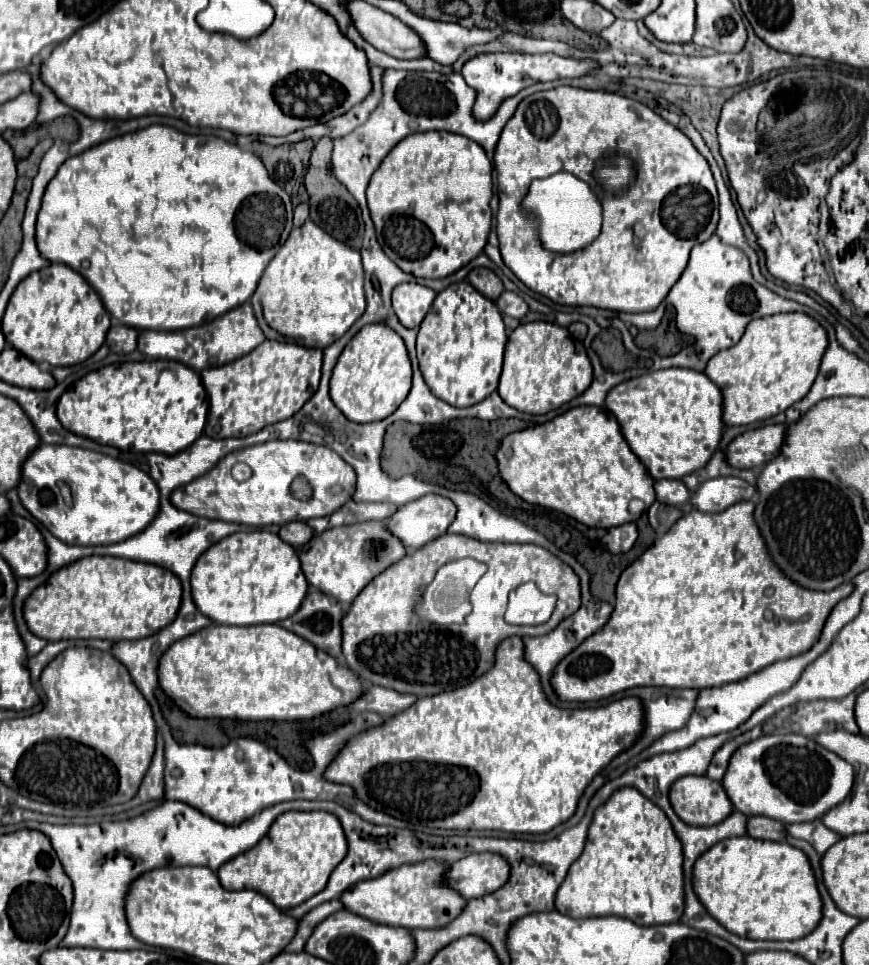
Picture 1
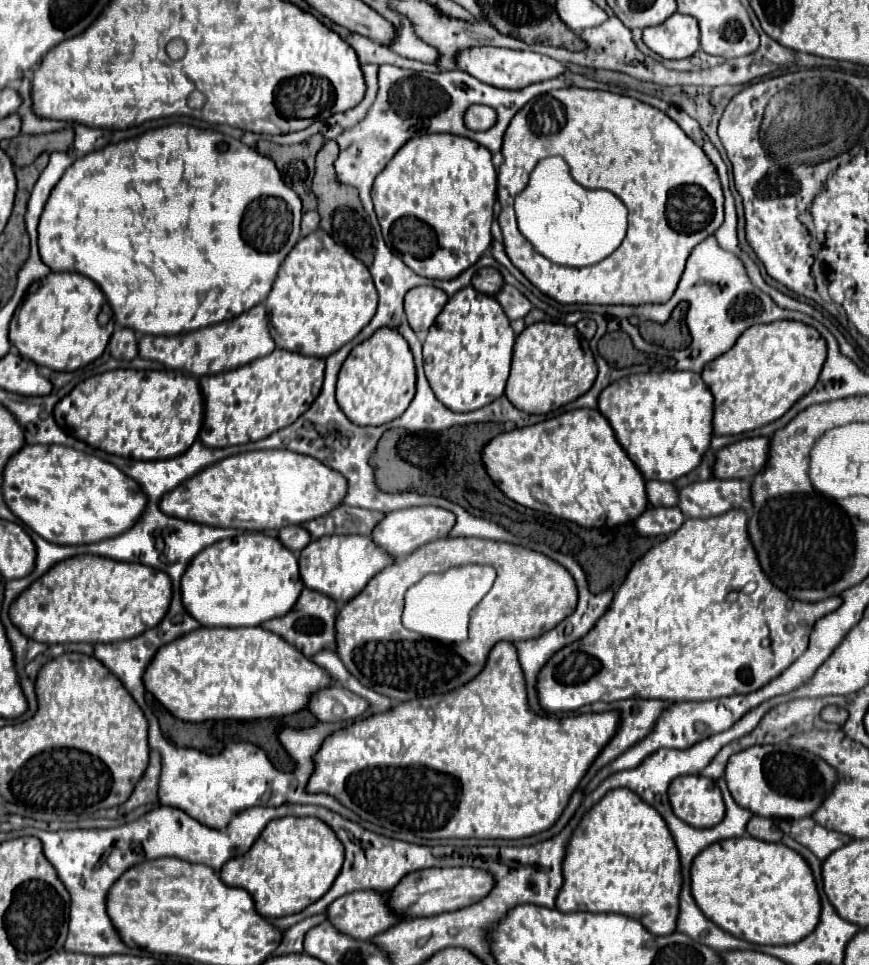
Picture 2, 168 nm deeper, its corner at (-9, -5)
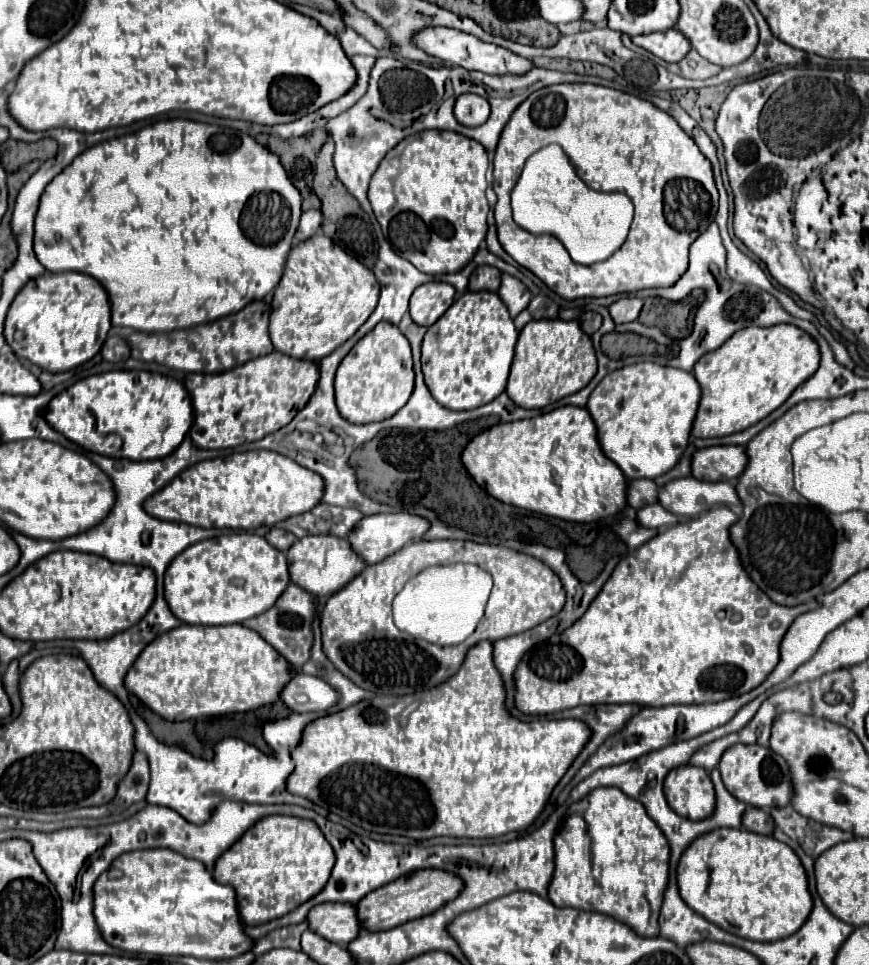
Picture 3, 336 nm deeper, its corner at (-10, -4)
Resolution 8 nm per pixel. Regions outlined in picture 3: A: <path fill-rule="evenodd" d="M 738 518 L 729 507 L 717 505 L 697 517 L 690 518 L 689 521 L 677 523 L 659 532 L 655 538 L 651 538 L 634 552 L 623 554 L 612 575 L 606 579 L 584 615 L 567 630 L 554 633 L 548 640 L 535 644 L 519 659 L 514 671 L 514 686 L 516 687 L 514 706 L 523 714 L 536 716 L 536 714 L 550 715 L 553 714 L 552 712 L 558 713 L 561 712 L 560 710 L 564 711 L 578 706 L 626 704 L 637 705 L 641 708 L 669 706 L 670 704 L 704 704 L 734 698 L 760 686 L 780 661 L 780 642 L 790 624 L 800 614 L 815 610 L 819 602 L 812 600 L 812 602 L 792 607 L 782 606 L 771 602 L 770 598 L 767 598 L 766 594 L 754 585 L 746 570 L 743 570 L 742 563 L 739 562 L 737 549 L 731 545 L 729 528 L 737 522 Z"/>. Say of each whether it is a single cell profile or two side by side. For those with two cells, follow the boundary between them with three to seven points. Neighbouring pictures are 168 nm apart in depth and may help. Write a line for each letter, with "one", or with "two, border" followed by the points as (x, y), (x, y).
A: one

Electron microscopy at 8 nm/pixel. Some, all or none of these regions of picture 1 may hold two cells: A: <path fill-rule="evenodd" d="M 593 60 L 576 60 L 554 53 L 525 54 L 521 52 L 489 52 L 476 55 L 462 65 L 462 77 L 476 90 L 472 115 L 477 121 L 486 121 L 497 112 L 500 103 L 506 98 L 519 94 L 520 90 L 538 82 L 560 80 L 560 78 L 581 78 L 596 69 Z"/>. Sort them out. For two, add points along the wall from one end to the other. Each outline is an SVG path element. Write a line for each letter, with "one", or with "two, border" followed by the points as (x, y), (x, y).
A: one

